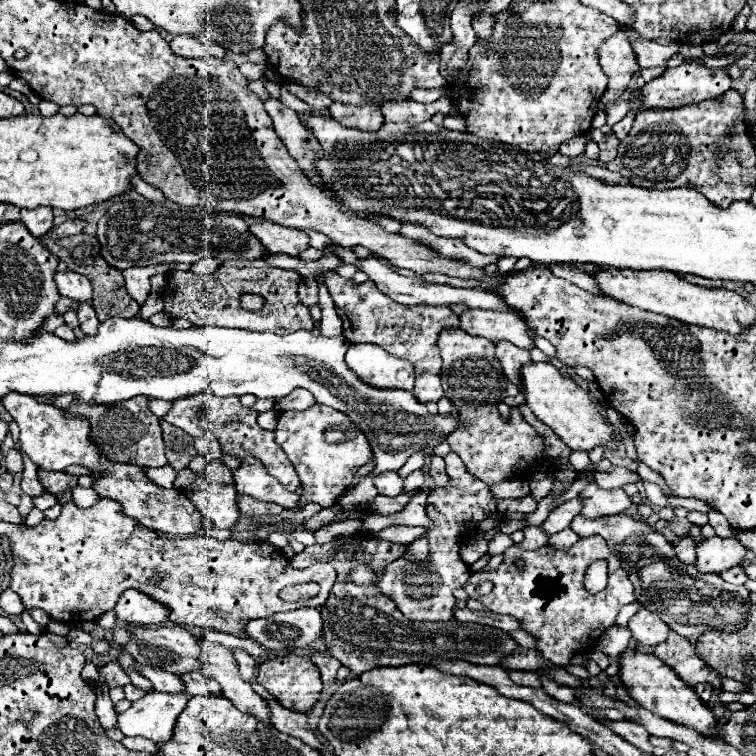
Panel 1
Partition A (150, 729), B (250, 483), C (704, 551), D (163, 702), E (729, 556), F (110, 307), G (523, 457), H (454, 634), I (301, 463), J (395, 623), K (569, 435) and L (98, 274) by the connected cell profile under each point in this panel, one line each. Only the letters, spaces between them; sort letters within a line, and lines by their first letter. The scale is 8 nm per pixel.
A D
B
C E
F L
G
H J
I
K

